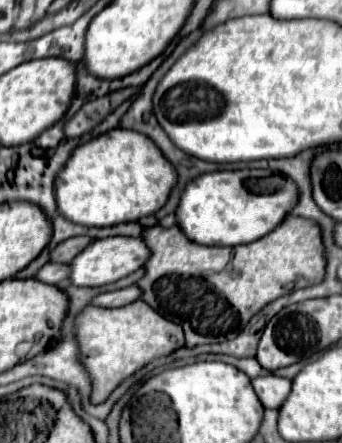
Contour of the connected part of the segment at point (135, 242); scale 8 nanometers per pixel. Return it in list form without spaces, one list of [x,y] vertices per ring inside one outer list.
[[[114,236],[114,238],[104,238],[104,240],[94,240],[90,246],[86,246],[72,262],[70,262],[70,274],[68,280],[74,286],[104,286],[112,284],[140,266],[148,260],[148,248],[142,238],[124,238],[124,236]]]

